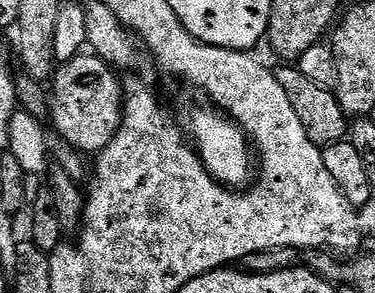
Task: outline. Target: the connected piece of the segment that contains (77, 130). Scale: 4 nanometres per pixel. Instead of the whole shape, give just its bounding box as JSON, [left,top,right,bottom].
[49,53,125,153]

